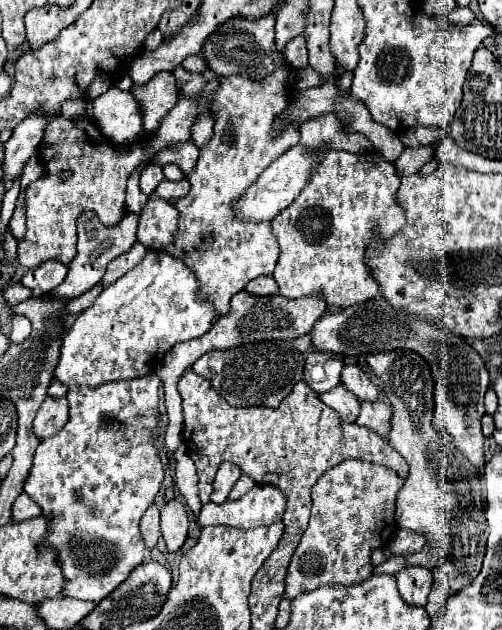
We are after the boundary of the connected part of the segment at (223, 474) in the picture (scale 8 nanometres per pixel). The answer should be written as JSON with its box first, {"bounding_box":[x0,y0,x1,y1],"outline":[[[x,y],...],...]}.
{"bounding_box":[212,464,242,504],"outline":[[[220,464],[214,480],[214,492],[212,492],[212,502],[214,504],[224,504],[228,500],[228,494],[236,480],[242,476],[240,468],[236,464]]]}

